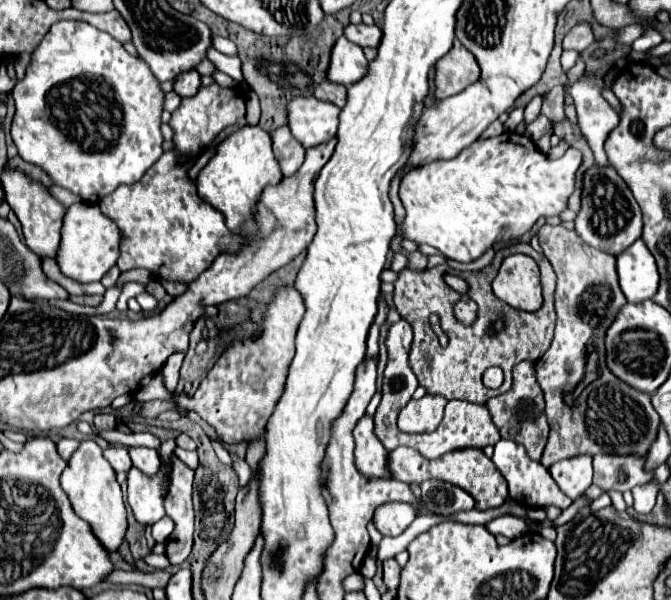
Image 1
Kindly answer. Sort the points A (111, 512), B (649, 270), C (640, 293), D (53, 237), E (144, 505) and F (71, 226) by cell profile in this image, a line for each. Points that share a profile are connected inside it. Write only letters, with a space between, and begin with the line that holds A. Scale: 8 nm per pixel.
A
B C
D
E
F

